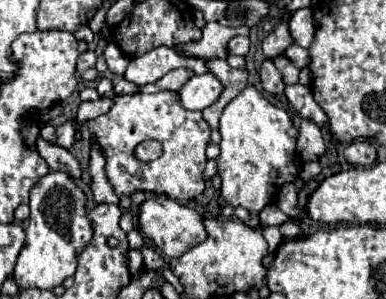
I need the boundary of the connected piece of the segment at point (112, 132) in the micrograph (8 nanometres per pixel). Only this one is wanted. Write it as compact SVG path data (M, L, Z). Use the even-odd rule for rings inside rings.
M159 91L153 95L147 93L133 93L133 95L115 95L113 97L113 107L95 119L89 121L89 131L99 143L103 157L105 157L105 171L107 179L113 185L115 193L119 197L130 196L135 191L153 191L153 193L165 193L175 201L191 201L193 197L201 195L205 189L203 181L203 169L207 163L205 157L205 147L209 145L209 125L201 117L201 111L189 111L181 107L179 93L177 91ZM143 139L157 139L163 145L163 155L157 161L151 163L141 163L133 151Z

